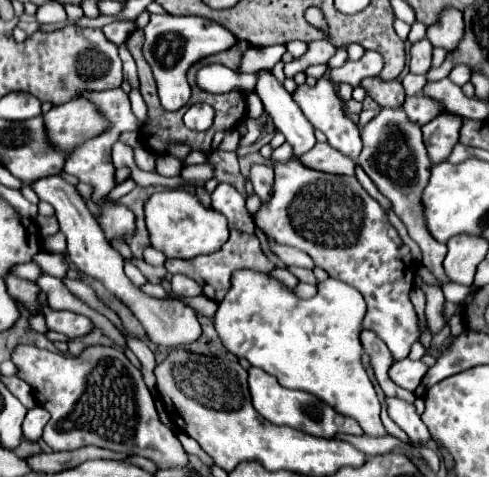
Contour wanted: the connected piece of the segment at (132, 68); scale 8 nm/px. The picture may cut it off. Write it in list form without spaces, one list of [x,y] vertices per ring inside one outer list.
[[[126,44],[120,46],[120,58],[124,62],[124,80],[132,86],[132,88],[138,88],[138,72],[136,72],[136,62],[134,58],[128,54],[126,50]]]

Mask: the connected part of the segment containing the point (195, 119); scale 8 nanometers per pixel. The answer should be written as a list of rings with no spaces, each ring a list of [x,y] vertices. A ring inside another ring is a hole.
[[[192,104],[188,112],[184,114],[184,124],[188,130],[194,132],[206,132],[212,128],[214,122],[214,110],[208,104]]]

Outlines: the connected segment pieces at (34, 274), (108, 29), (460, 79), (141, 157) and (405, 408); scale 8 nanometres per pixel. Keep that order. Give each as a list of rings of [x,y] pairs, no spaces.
[[[28,262],[28,264],[16,264],[10,268],[10,274],[16,276],[16,278],[26,278],[26,280],[36,280],[42,270],[34,264],[34,262]]]
[[[118,20],[118,22],[106,24],[102,30],[104,30],[104,34],[106,34],[106,38],[108,38],[110,42],[122,44],[122,42],[126,42],[126,38],[128,38],[134,30],[138,30],[138,26],[136,26],[136,20]]]
[[[459,64],[452,69],[452,74],[449,75],[449,78],[452,82],[462,87],[470,81],[471,73],[467,66]]]
[[[136,148],[134,150],[134,162],[140,170],[146,170],[146,172],[154,172],[156,170],[156,160],[152,158],[152,154],[144,148]]]
[[[386,398],[386,404],[388,404],[390,418],[408,434],[408,438],[414,444],[426,444],[432,440],[426,424],[420,420],[420,416],[412,404],[398,400],[398,398]]]

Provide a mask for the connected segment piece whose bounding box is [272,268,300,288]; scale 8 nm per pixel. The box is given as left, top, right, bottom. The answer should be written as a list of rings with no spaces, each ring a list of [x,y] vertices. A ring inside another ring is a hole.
[[[276,268],[276,270],[272,272],[272,276],[278,278],[278,280],[282,280],[288,288],[294,288],[294,286],[300,282],[300,280],[298,280],[298,278],[288,270],[288,268]]]

